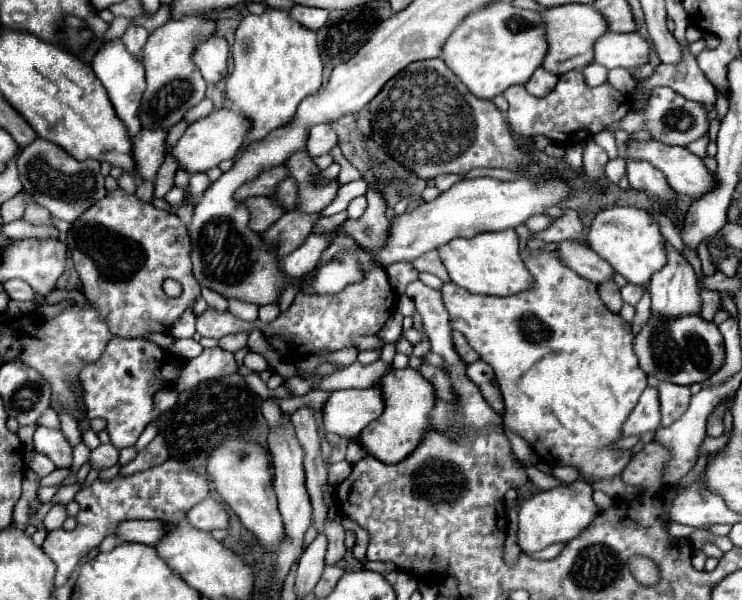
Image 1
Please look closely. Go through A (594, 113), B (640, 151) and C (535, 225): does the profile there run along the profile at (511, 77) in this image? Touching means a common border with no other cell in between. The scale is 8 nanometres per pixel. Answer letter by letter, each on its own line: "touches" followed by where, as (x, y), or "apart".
A: touches (511, 86)
B: apart
C: apart

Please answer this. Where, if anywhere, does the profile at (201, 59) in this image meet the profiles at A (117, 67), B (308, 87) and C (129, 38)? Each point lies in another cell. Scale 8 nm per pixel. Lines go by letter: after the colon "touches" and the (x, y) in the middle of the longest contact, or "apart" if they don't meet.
A: apart
B: touches (230, 62)
C: apart

